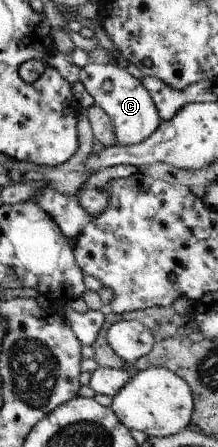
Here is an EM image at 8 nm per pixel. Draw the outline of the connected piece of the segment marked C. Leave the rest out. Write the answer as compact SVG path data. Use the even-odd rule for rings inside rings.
M109 62L108 64L88 63L80 72L80 80L86 88L86 92L92 96L95 105L102 107L102 110L109 114L113 122L116 135L116 145L129 146L146 141L153 133L161 127L162 120L158 114L158 108L152 100L148 90L144 88L141 80L132 76L126 68L120 68L118 64ZM104 82L110 82L110 91L102 89Z

